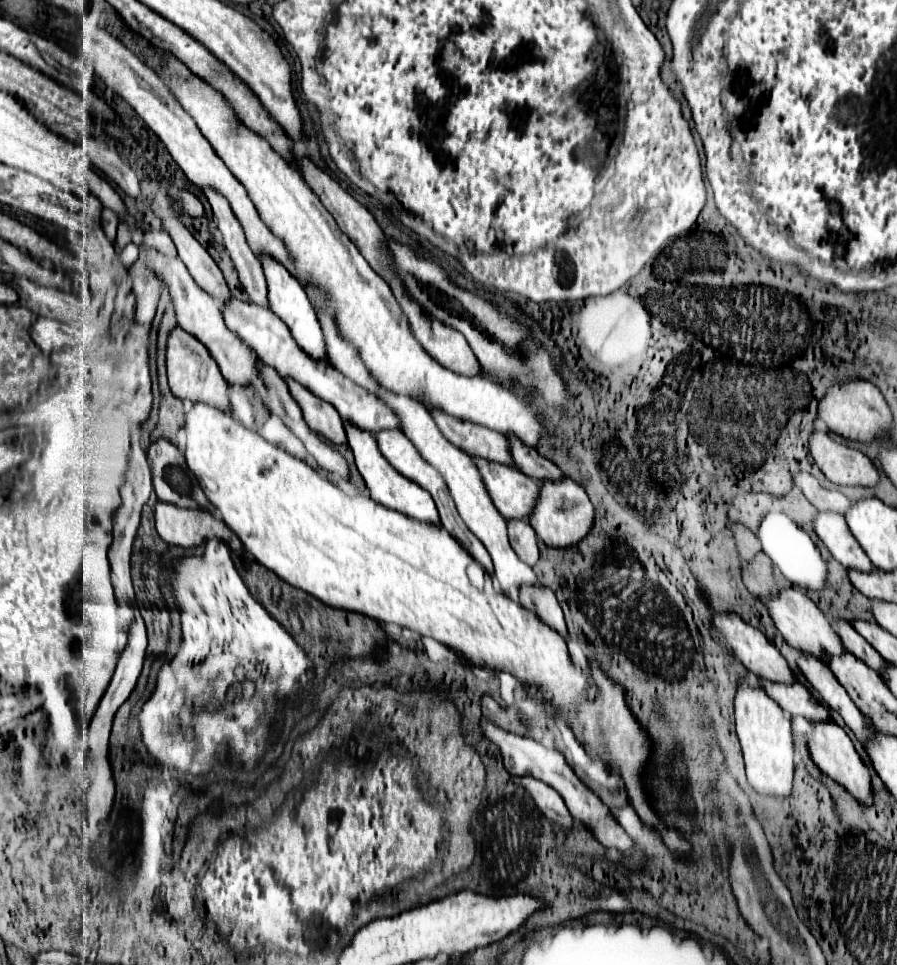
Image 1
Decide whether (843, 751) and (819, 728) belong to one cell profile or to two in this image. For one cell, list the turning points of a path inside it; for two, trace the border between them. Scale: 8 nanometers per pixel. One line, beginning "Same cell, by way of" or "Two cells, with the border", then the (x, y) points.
Same cell, by way of (824, 743)

